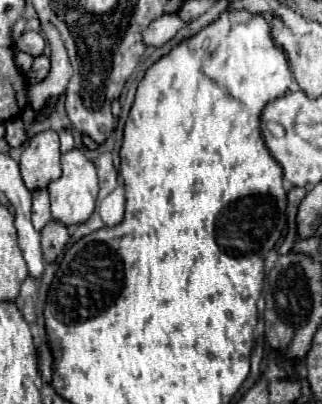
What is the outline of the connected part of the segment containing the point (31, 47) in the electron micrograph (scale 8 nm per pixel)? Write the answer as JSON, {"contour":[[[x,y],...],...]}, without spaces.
{"contour":[[[25,31],[25,33],[17,39],[17,49],[25,51],[25,53],[29,53],[29,55],[33,55],[33,57],[37,57],[37,55],[43,53],[45,41],[43,41],[41,33],[37,33],[37,31]]]}

